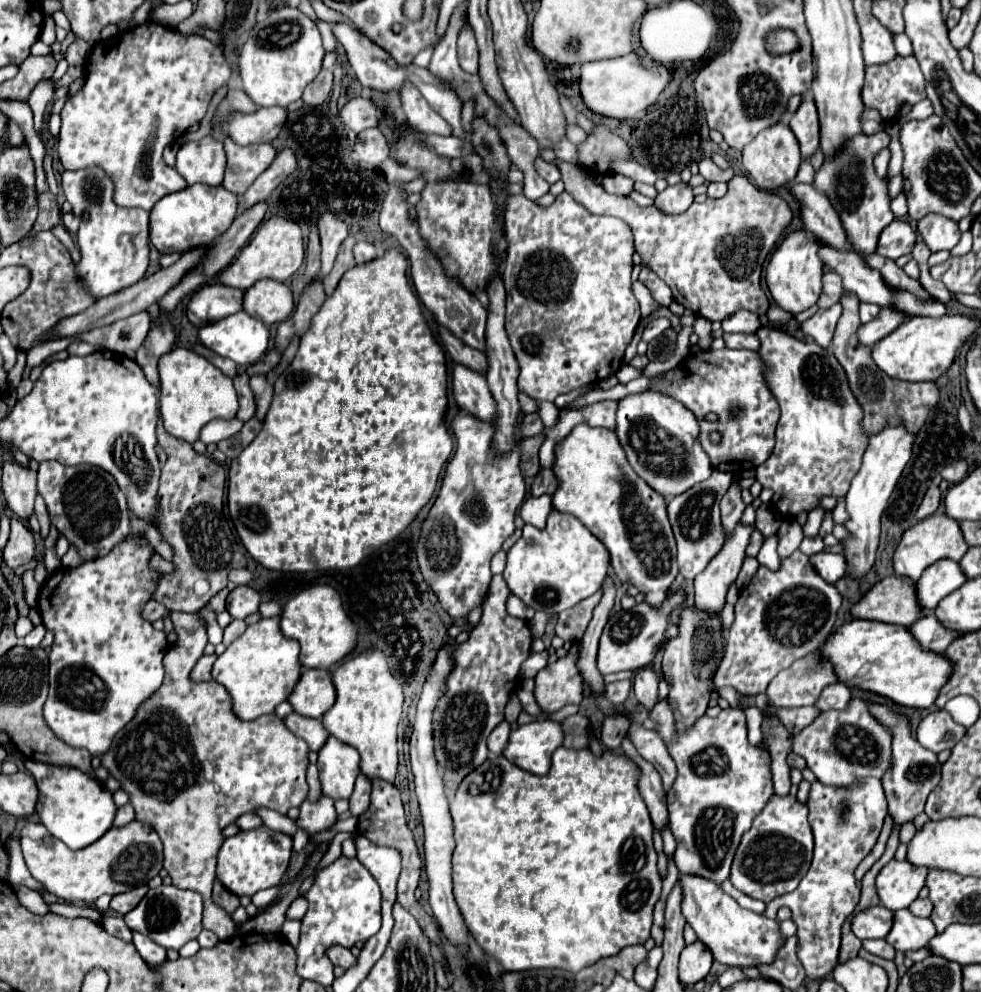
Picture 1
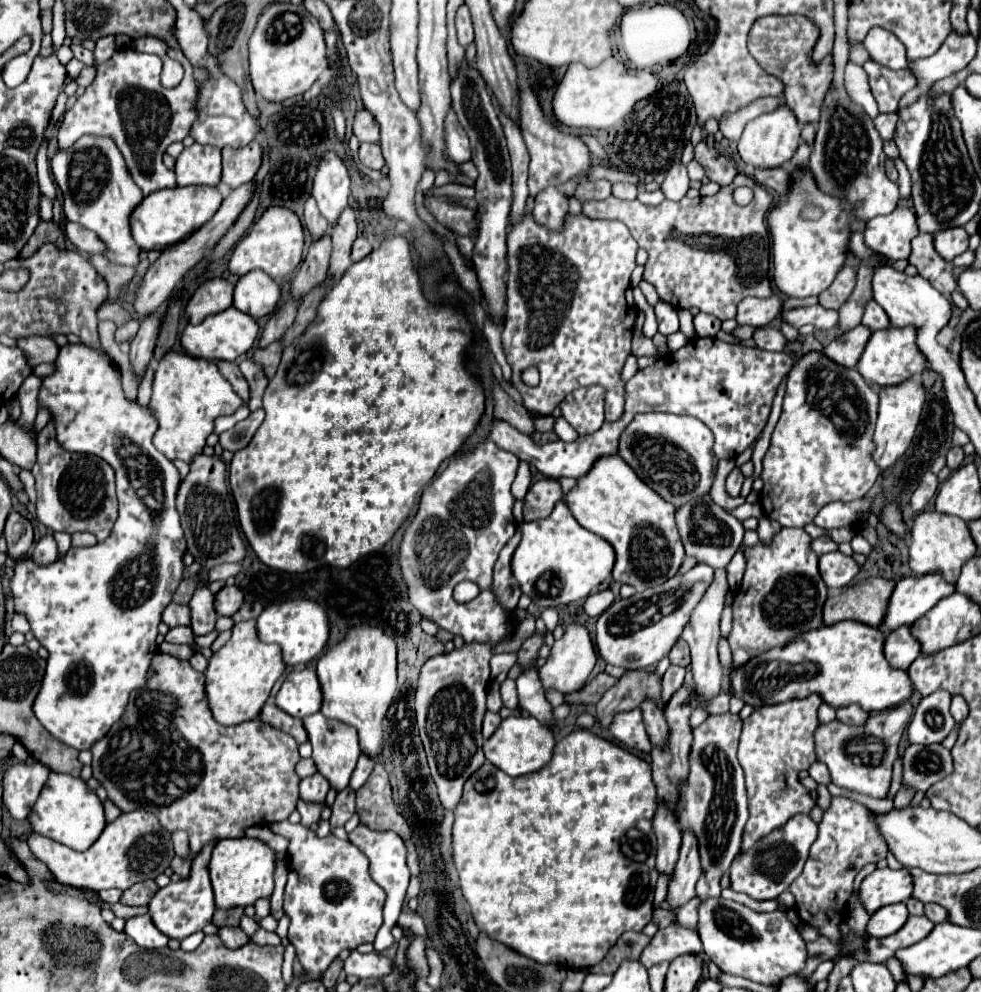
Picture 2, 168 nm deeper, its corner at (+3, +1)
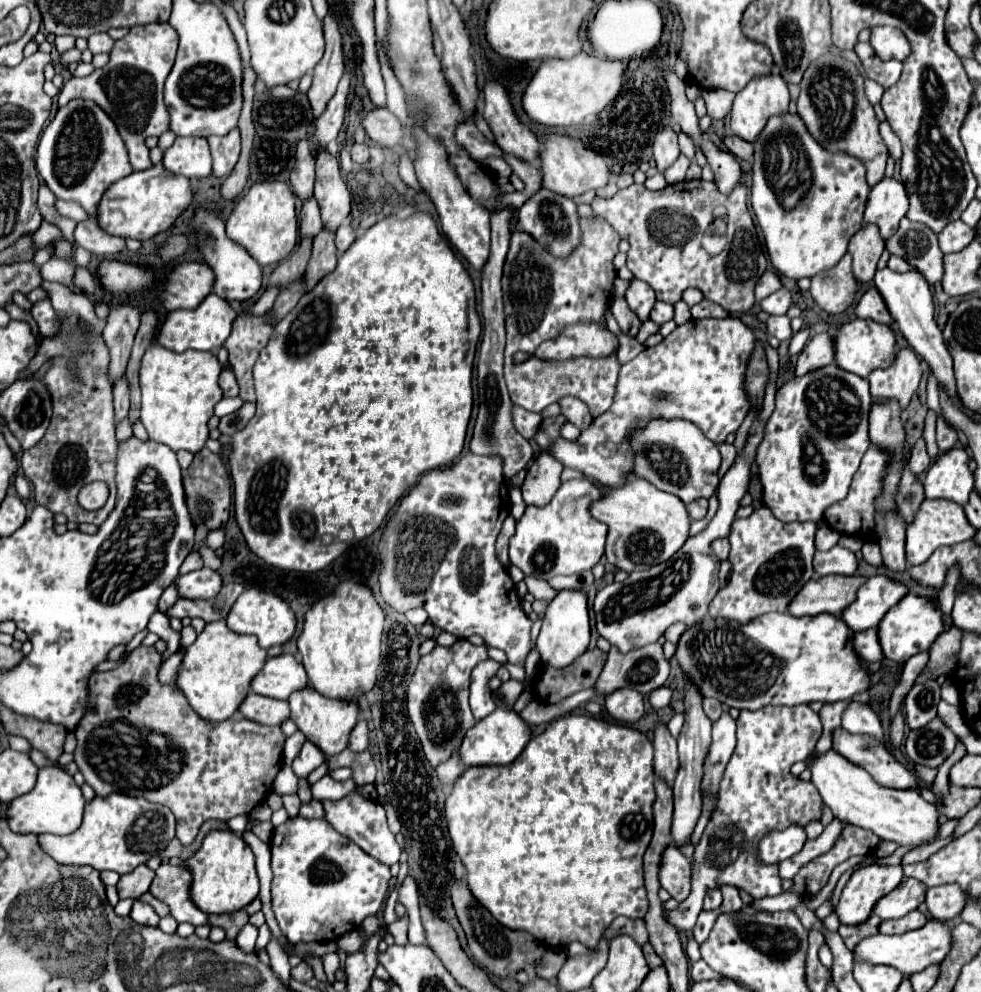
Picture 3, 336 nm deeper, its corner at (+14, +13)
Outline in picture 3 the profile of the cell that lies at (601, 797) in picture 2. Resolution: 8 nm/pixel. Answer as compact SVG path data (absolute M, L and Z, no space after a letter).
M588 714L562 716L546 726L546 730L530 740L514 764L494 768L466 768L454 782L446 798L446 824L452 838L454 852L466 868L466 884L472 896L506 928L530 932L540 944L548 948L566 948L572 942L582 942L586 948L596 948L604 930L616 916L644 918L648 912L648 898L642 876L642 856L652 838L652 802L654 802L654 770L652 770L652 744L648 738L632 728L594 720Z

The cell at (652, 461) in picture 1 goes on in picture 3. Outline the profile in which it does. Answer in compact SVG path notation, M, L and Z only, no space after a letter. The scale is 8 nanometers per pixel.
M648 420L646 426L630 432L628 442L634 450L634 474L648 480L658 490L678 496L684 504L690 504L696 498L710 498L718 488L718 446L710 442L696 424L690 424L690 420Z

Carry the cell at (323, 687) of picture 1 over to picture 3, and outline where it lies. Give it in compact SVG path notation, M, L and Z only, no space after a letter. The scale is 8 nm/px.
M292 654L268 658L264 668L252 680L252 690L256 694L278 700L288 700L292 692L298 692L306 686L308 676L304 672L304 666Z

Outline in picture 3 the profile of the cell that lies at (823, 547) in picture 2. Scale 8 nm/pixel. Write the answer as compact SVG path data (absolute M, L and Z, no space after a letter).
M828 526L818 528L818 532L816 532L816 548L818 548L818 550L828 550L828 548L836 546L838 538L840 538L840 532L834 532L834 530L828 528Z

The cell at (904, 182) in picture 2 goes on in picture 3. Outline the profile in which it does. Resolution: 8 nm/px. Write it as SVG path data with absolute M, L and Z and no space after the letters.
M882 122L880 124L880 134L882 134L882 140L884 140L884 144L886 144L886 148L888 148L888 154L898 162L900 158L902 158L902 150L900 150L900 140L898 140L898 136L890 130L890 126L888 126L888 122Z

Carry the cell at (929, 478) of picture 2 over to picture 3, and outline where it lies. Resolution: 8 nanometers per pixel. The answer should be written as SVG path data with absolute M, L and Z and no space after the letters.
M920 438L920 440L918 440L918 444L916 444L916 446L912 448L912 452L910 452L908 468L910 468L916 476L920 476L922 472L926 472L926 470L928 470L928 466L930 466L930 458L928 458L928 454L926 454L924 438Z

